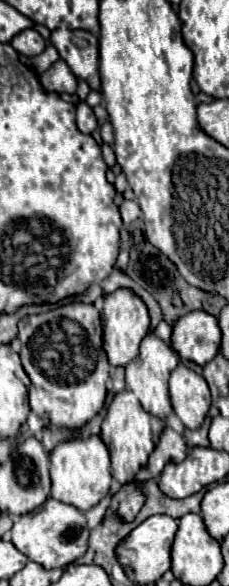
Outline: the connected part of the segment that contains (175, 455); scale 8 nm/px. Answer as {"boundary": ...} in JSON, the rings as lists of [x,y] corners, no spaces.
{"boundary":[[[165,427],[155,451],[149,455],[145,469],[149,469],[153,475],[159,475],[167,463],[183,461],[185,455],[187,455],[187,445],[185,445],[183,437],[179,433],[175,433],[171,427]]]}

